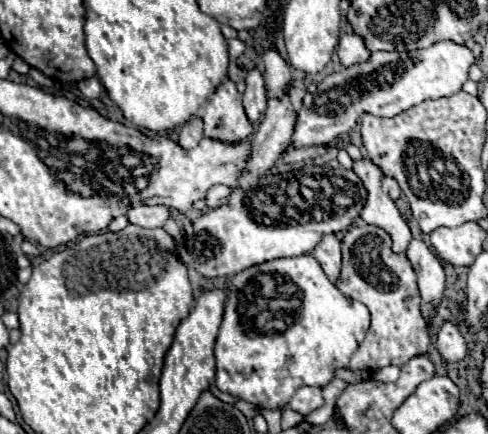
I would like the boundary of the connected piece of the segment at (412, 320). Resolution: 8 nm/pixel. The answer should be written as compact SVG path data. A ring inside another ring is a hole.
M369 224L351 226L341 242L341 252L341 274L335 286L341 294L363 302L371 312L371 328L359 350L353 354L349 368L379 370L391 364L391 360L393 366L403 366L409 358L427 354L431 338L425 330L427 324L419 310L421 300L417 290L417 276L407 258L397 258L397 254L391 252L389 234Z

